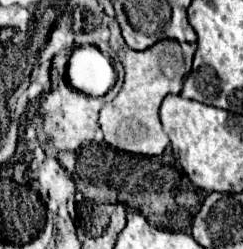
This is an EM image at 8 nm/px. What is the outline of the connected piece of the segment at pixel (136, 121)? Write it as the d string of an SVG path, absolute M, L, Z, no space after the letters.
M111 23L109 29L111 29L109 45L113 47L119 61L125 67L125 83L117 93L117 97L111 103L103 105L99 113L99 125L103 129L105 141L115 149L137 155L161 155L169 145L167 141L169 137L165 135L159 123L159 105L169 93L177 95L181 91L185 77L192 70L197 44L166 39L155 43L151 49L135 51L129 49L127 43L123 41L117 23Z

